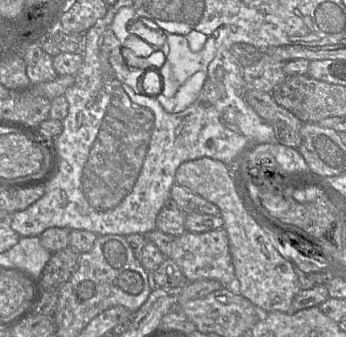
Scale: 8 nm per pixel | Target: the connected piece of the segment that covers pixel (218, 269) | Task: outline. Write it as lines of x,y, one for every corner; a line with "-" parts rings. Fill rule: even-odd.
224,228
203,233
186,231
175,238
170,258
179,266
188,282
212,279
219,281
223,287
233,287
236,284
228,233

